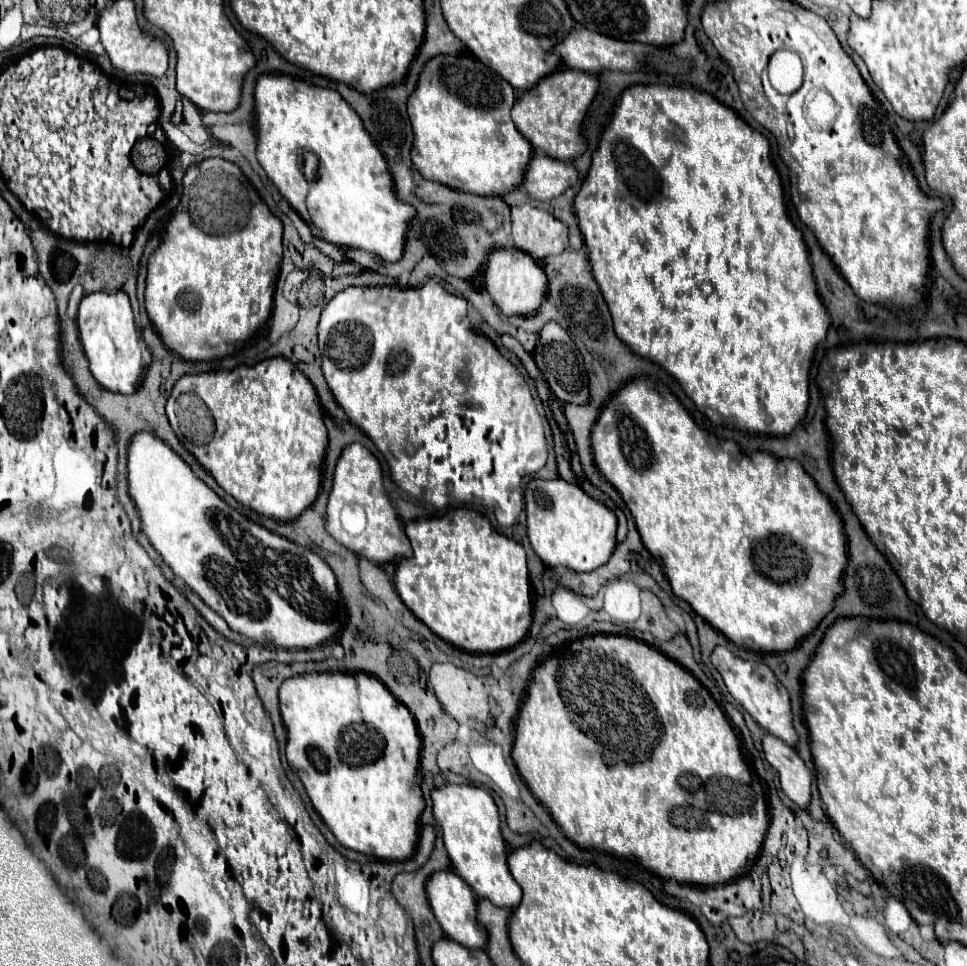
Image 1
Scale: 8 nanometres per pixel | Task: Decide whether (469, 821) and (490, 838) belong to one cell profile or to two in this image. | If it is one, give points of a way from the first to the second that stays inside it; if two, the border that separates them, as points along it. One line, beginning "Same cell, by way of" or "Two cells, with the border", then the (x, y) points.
Same cell, by way of (486, 839)

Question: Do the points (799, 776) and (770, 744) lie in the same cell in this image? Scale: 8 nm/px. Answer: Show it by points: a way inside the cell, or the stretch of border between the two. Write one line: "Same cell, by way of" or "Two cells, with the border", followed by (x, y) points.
Same cell, by way of (790, 766)

